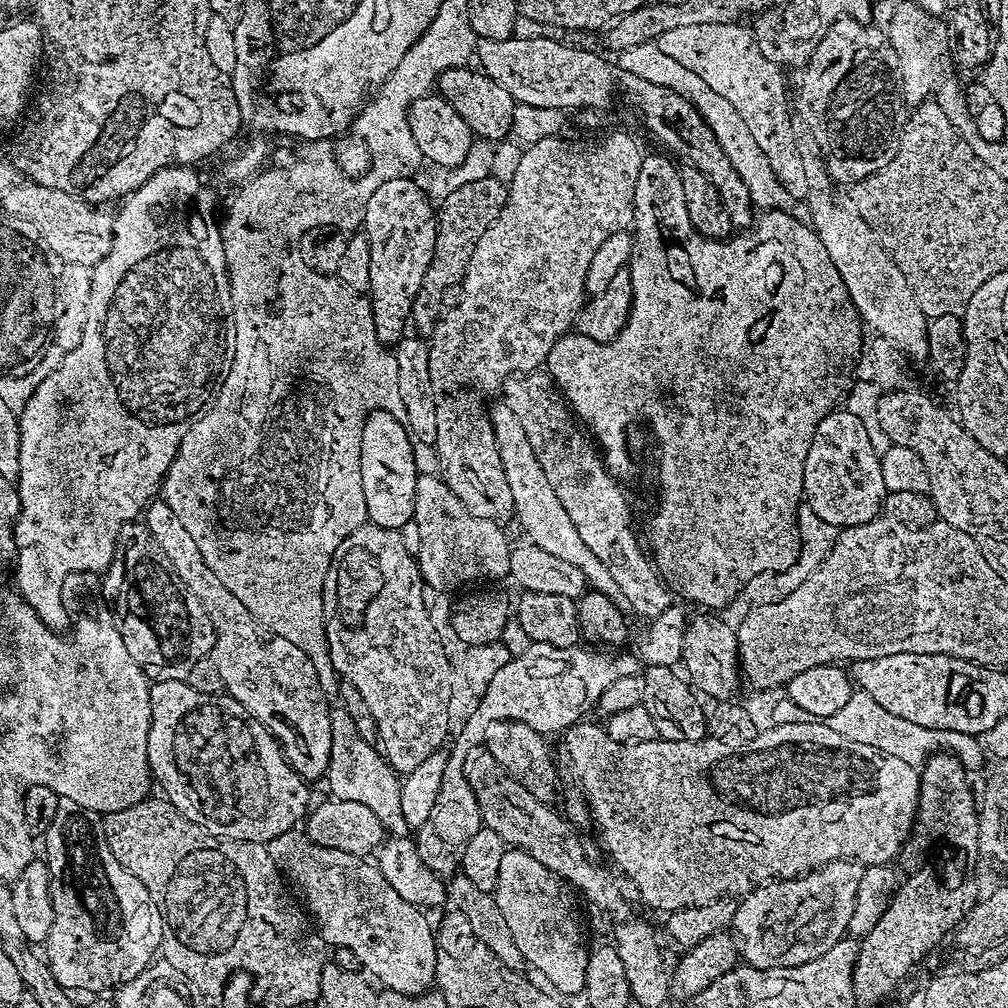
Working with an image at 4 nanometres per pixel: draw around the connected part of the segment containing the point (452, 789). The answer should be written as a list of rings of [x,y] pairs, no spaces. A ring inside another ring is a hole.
[[[460,748],[454,749],[452,756],[450,752],[444,766],[438,798],[430,809],[426,822],[422,822],[422,826],[414,832],[414,841],[422,862],[443,878],[451,877],[460,868],[462,854],[466,854],[466,845],[482,826],[478,798],[470,786],[466,771],[469,760],[470,756]]]

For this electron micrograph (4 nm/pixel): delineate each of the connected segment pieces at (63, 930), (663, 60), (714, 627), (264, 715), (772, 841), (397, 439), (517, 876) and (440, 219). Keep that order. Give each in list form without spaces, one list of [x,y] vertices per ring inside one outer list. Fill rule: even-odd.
[[[59,799],[53,821],[42,835],[42,841],[53,910],[52,929],[46,941],[46,959],[54,978],[69,990],[77,988],[80,992],[92,992],[88,994],[104,994],[107,988],[116,990],[140,977],[160,952],[162,918],[146,886],[142,886],[142,882],[138,882],[138,878],[126,871],[114,854],[110,854],[101,813],[78,806],[78,802]]]
[[[656,42],[626,46],[626,50],[615,53],[614,62],[622,70],[630,70],[630,74],[634,74],[637,78],[644,78],[646,82],[654,82],[658,86],[666,86],[674,90],[674,94],[682,94],[682,98],[686,98],[696,107],[698,114],[710,126],[718,146],[722,148],[722,154],[726,154],[738,178],[746,182],[746,190],[750,190],[750,198],[757,209],[788,212],[796,220],[808,220],[807,203],[786,194],[782,182],[778,182],[774,170],[770,170],[770,162],[767,161],[766,154],[762,154],[758,142],[754,142],[750,129],[746,127],[746,122],[742,122],[742,114],[738,114],[738,110],[734,110],[734,106],[730,106],[730,102],[722,98],[722,94],[710,90],[710,86],[706,86],[706,82],[702,82],[702,78],[698,78],[694,70],[668,57]]]
[[[693,615],[689,619],[684,629],[684,649],[680,652],[680,660],[684,664],[683,675],[690,681],[693,689],[705,697],[713,696],[713,701],[731,701],[740,684],[742,685],[735,631],[724,626],[715,615]]]
[[[162,498],[153,499],[144,509],[142,520],[148,525],[154,542],[162,546],[162,554],[170,558],[174,574],[182,578],[182,586],[202,602],[202,610],[206,610],[214,626],[216,637],[210,659],[214,670],[218,670],[223,691],[268,728],[269,734],[279,742],[289,766],[305,782],[313,782],[319,776],[321,779],[330,762],[332,713],[329,697],[318,682],[314,662],[310,662],[294,642],[282,638],[282,634],[274,634],[265,624],[259,624],[250,610],[214,578],[214,570],[206,566],[202,550],[198,550],[194,538],[190,538],[186,526],[182,526],[167,502]]]
[[[805,718],[802,722],[785,722],[785,724],[772,724],[763,730],[760,730],[757,737],[748,744],[741,747],[733,747],[731,750],[726,750],[722,742],[714,741],[709,738],[703,740],[682,740],[679,738],[657,738],[654,740],[643,740],[637,744],[619,744],[614,742],[614,738],[610,738],[607,731],[603,727],[600,728],[596,724],[588,724],[589,722],[581,722],[573,724],[571,728],[563,733],[564,752],[568,755],[568,760],[572,763],[572,768],[576,771],[575,779],[578,781],[581,788],[584,790],[584,797],[588,800],[588,808],[592,811],[592,820],[594,828],[600,831],[600,840],[604,843],[604,848],[608,851],[608,856],[613,860],[611,863],[623,875],[628,877],[631,882],[637,897],[641,896],[646,903],[652,908],[657,908],[661,914],[677,912],[683,908],[693,908],[699,904],[708,904],[711,900],[723,900],[725,898],[743,898],[748,892],[752,892],[760,885],[769,884],[772,881],[779,880],[795,880],[813,869],[823,867],[825,864],[834,863],[838,860],[855,861],[861,866],[870,864],[886,864],[891,865],[893,861],[899,857],[900,848],[908,841],[908,835],[912,833],[912,826],[916,823],[916,807],[918,806],[918,798],[920,797],[920,774],[913,765],[902,762],[900,758],[894,758],[885,752],[879,752],[874,746],[862,746],[862,742],[850,742],[846,738],[842,738],[842,734],[838,734],[838,730],[834,730],[828,723],[821,722],[816,718]]]
[[[374,410],[364,419],[360,439],[362,494],[366,494],[369,521],[383,528],[404,530],[413,523],[418,473],[411,453],[411,440],[405,421],[397,413]]]
[[[510,848],[503,854],[494,895],[525,963],[534,966],[559,995],[579,995],[585,984],[590,950],[584,942],[584,928],[571,885],[546,870],[530,854]]]
[[[489,174],[486,178],[477,178],[475,182],[466,182],[466,186],[453,188],[447,195],[448,197],[436,208],[434,258],[430,258],[426,274],[422,274],[422,287],[418,294],[414,294],[414,306],[410,317],[411,327],[416,327],[415,331],[424,338],[431,337],[436,321],[442,315],[442,309],[445,307],[444,295],[452,287],[455,289],[463,285],[466,266],[470,266],[470,254],[474,254],[478,238],[482,238],[482,234],[486,234],[494,218],[498,218],[508,197],[508,186],[505,181]]]

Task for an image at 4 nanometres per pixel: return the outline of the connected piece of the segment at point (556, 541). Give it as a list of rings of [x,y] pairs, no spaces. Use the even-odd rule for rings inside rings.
[[[493,403],[489,409],[495,446],[502,461],[506,482],[510,487],[514,518],[522,526],[527,535],[525,537],[529,543],[538,546],[540,550],[545,550],[546,554],[551,554],[554,558],[559,558],[562,562],[569,562],[570,565],[577,567],[584,574],[587,585],[593,591],[606,595],[606,598],[609,598],[614,606],[620,602],[627,602],[627,597],[619,589],[618,582],[611,577],[610,570],[587,549],[586,542],[579,537],[574,522],[567,515],[567,511],[563,509],[558,494],[547,481],[546,474],[543,473],[542,466],[539,465],[538,458],[535,457],[534,450],[531,449],[530,442],[527,441],[527,435],[524,433],[522,425],[519,424],[518,418],[515,417],[508,404],[496,403]]]

